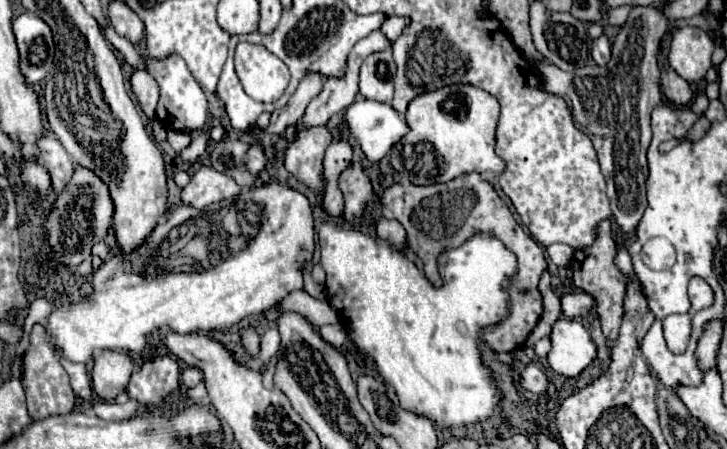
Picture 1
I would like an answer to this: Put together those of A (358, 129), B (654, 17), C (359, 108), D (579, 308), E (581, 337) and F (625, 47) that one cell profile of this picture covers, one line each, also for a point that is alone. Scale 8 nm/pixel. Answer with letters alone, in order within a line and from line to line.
A C
B F
D
E

